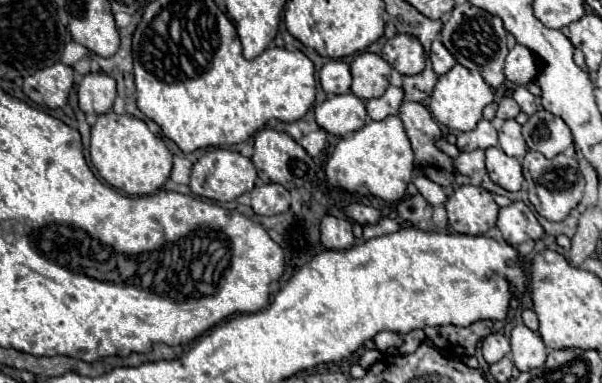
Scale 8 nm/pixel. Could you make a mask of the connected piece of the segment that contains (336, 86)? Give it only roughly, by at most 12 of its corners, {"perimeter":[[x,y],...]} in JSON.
{"perimeter":[[327,62],[319,72],[327,94],[343,94],[351,88],[349,64]]}

